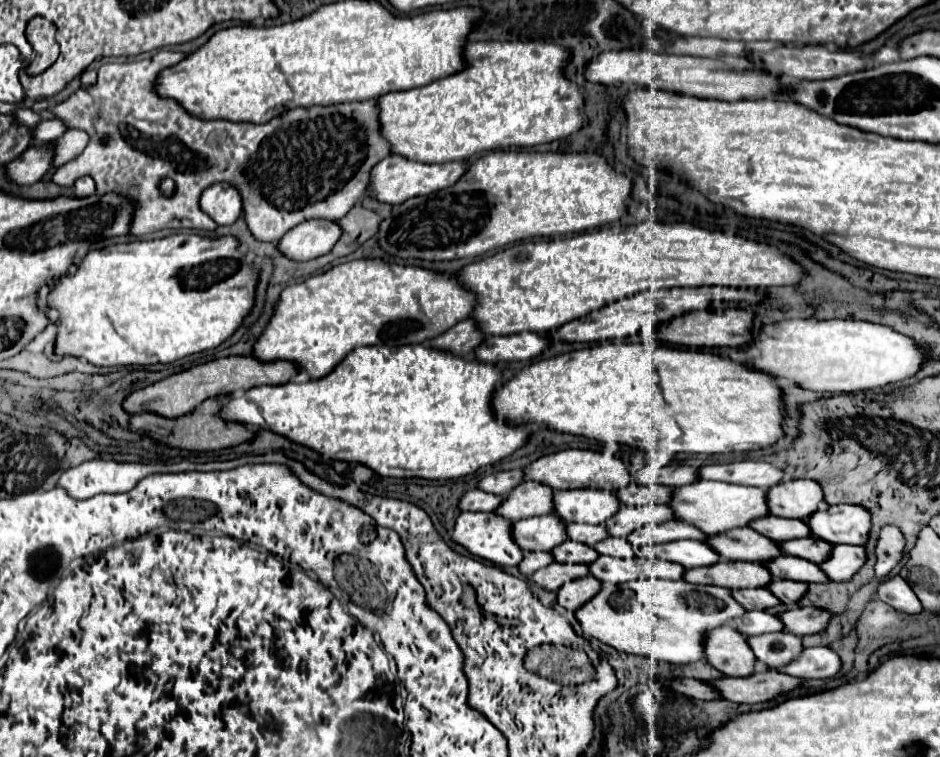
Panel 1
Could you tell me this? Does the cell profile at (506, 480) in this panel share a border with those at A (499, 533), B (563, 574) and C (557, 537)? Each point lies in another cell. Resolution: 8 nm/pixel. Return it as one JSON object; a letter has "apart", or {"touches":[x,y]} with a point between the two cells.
{"A":"apart","B":"apart","C":"apart"}

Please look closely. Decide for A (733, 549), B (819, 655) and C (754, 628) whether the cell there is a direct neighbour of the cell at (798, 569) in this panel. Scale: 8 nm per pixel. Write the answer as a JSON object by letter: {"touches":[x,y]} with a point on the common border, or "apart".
{"A":{"touches":[774,558]},"B":"apart","C":"apart"}

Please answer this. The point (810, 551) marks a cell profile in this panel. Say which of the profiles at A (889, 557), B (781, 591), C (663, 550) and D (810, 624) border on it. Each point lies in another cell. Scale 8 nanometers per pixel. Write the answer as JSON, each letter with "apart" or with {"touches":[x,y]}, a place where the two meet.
{"A":"apart","B":"apart","C":"apart","D":"apart"}

